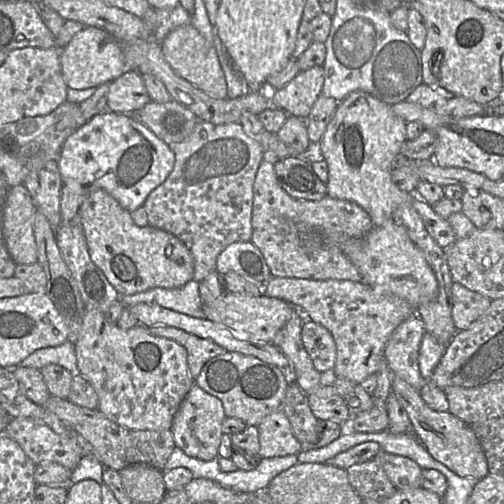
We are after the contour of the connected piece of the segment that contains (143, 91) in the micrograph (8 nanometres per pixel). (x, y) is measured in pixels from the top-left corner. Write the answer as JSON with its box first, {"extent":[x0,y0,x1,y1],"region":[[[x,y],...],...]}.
{"extent":[107,70,151,114],"region":[[[126,70],[119,78],[109,83],[107,110],[119,114],[132,114],[151,101],[142,76]]]}

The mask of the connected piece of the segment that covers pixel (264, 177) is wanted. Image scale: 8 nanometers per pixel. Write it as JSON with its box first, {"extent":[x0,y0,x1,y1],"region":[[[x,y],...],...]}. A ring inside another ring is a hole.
{"extent":[250,158,373,281],"region":[[[271,158],[262,160],[255,175],[251,225],[250,242],[262,253],[272,277],[362,281],[341,245],[365,237],[373,228],[368,213],[354,202],[327,195],[316,201],[291,197],[279,184]]]}

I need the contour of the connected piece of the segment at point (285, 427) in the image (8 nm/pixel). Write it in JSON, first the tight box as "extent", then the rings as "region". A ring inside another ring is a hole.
{"extent":[258,410,301,458],"region":[[[278,410],[263,419],[258,427],[259,458],[286,457],[301,451],[286,415]]]}

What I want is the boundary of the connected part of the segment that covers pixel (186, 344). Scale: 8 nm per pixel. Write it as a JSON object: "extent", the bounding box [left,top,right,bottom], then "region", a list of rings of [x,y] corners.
{"extent":[148,326,227,379],"region":[[[153,326],[148,328],[148,332],[154,337],[175,341],[186,349],[188,370],[193,379],[198,377],[207,361],[227,352],[211,340],[199,338],[175,327]]]}

